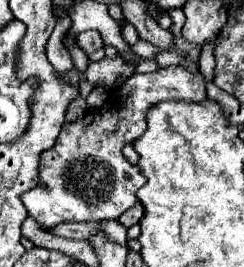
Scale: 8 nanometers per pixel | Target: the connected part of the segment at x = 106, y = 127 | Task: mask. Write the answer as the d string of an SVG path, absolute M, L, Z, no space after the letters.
M183 66L161 68L153 74L133 74L119 88L111 90L109 100L101 108L89 110L73 124L63 124L55 146L41 156L37 188L23 194L29 216L33 216L43 230L61 222L101 222L119 218L137 202L135 194L145 184L141 170L125 160L121 148L143 134L147 110L163 100L199 102L205 96L203 74L193 74Z

